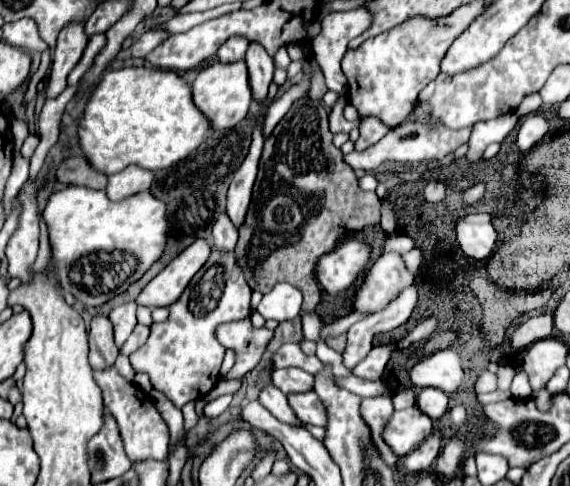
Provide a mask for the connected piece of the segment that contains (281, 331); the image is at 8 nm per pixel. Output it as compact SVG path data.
M297 317L293 321L279 323L273 335L273 347L277 349L283 343L301 343L301 339L303 339L303 325L301 325L301 317Z

